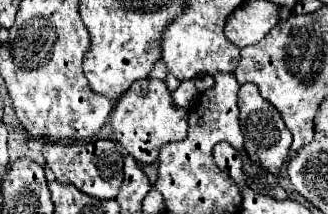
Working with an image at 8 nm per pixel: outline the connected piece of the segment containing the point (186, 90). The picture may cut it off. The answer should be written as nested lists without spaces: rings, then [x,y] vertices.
[[[191,79],[191,81],[181,81],[179,87],[177,87],[171,95],[173,95],[173,101],[175,101],[177,105],[189,107],[189,105],[197,99],[199,91],[197,91],[197,87],[193,85],[193,79]]]

